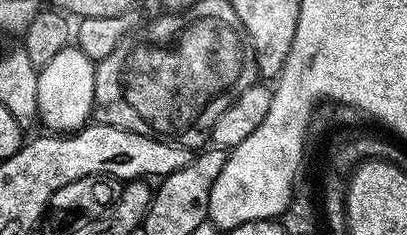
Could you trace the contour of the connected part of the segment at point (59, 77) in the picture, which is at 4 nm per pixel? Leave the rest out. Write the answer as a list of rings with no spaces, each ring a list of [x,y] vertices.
[[[68,45],[49,61],[49,65],[38,68],[37,109],[38,122],[44,123],[51,133],[79,131],[92,122],[95,109],[95,63],[81,49]]]

